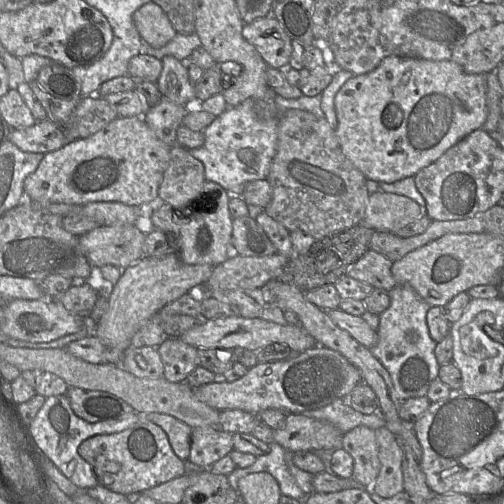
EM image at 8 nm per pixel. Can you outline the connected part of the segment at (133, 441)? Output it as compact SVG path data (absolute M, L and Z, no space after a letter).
M151 421L134 424L118 433L90 437L80 444L78 453L91 465L99 485L125 496L186 473L184 461L173 452L165 431Z

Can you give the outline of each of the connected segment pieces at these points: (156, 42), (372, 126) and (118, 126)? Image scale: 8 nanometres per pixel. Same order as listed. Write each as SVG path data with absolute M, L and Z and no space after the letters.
M152 1L133 13L133 22L143 43L153 48L164 46L177 33L165 12Z
M388 56L384 58L374 70L366 74L354 75L339 89L334 100L338 122L335 133L344 155L368 180L393 183L407 177L414 177L421 169L435 162L448 149L463 140L470 133L481 129L487 118L486 93L486 74L466 73L456 62L449 60L433 61L419 58Z
M142 116L117 117L89 137L44 154L37 169L24 180L25 199L34 203L121 202L141 206L158 197L169 154L170 147L157 138Z

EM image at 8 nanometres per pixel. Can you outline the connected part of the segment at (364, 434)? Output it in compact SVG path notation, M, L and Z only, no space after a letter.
M362 425L355 427L344 434L341 448L353 458L352 479L371 487L381 468L375 430Z

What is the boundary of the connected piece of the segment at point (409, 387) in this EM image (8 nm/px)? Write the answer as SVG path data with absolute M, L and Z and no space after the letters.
M397 284L389 295L390 305L379 315L377 343L370 350L390 374L400 401L425 397L432 381L438 378L440 367L434 354L437 343L431 338L426 323L431 306L408 285Z

